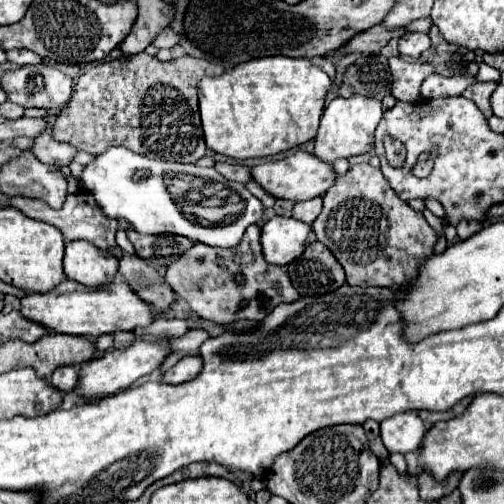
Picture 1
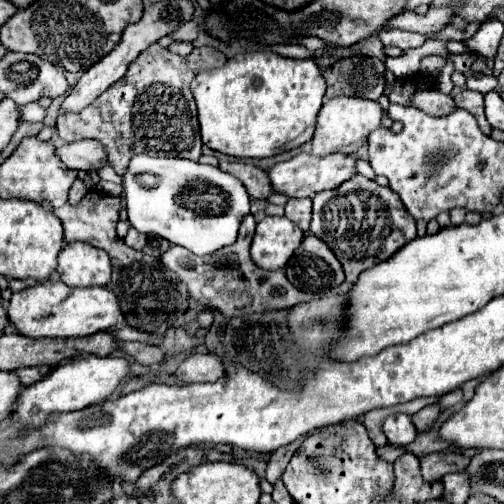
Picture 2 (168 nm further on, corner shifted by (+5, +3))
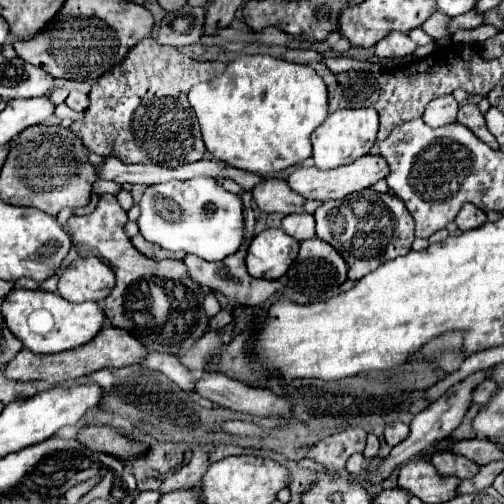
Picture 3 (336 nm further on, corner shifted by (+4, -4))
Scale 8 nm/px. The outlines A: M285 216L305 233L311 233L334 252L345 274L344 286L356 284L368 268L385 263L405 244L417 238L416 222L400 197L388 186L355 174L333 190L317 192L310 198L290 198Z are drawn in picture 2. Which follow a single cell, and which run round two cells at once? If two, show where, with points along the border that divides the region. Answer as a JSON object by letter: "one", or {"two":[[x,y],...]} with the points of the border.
{"A":{"two":[[313,199],[311,219],[308,226],[309,232]]}}

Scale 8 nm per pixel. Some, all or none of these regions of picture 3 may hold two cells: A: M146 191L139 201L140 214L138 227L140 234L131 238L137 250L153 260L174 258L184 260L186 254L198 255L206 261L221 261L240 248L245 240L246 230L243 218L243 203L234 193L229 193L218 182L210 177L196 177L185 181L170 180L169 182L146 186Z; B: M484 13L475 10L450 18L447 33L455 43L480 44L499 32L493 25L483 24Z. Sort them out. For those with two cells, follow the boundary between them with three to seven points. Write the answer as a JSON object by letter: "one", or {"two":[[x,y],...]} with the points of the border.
{"A":{"two":[[139,234],[165,249],[182,251],[185,254]]},"B":{"two":[[482,24],[473,29],[457,30],[450,35]]}}

